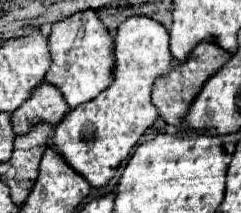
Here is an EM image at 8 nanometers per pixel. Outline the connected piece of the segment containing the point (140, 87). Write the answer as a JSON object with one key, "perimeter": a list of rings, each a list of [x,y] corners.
{"perimeter":[[[129,16],[117,28],[113,56],[115,56],[115,66],[113,66],[111,86],[105,88],[97,98],[69,110],[65,118],[55,126],[55,134],[51,138],[51,146],[57,148],[57,152],[67,160],[67,164],[73,170],[77,170],[85,180],[89,180],[89,184],[95,188],[105,186],[113,178],[115,168],[129,156],[131,148],[139,142],[141,134],[159,118],[157,108],[151,102],[151,84],[159,74],[171,70],[169,34],[163,24],[159,24],[149,16]]]}

